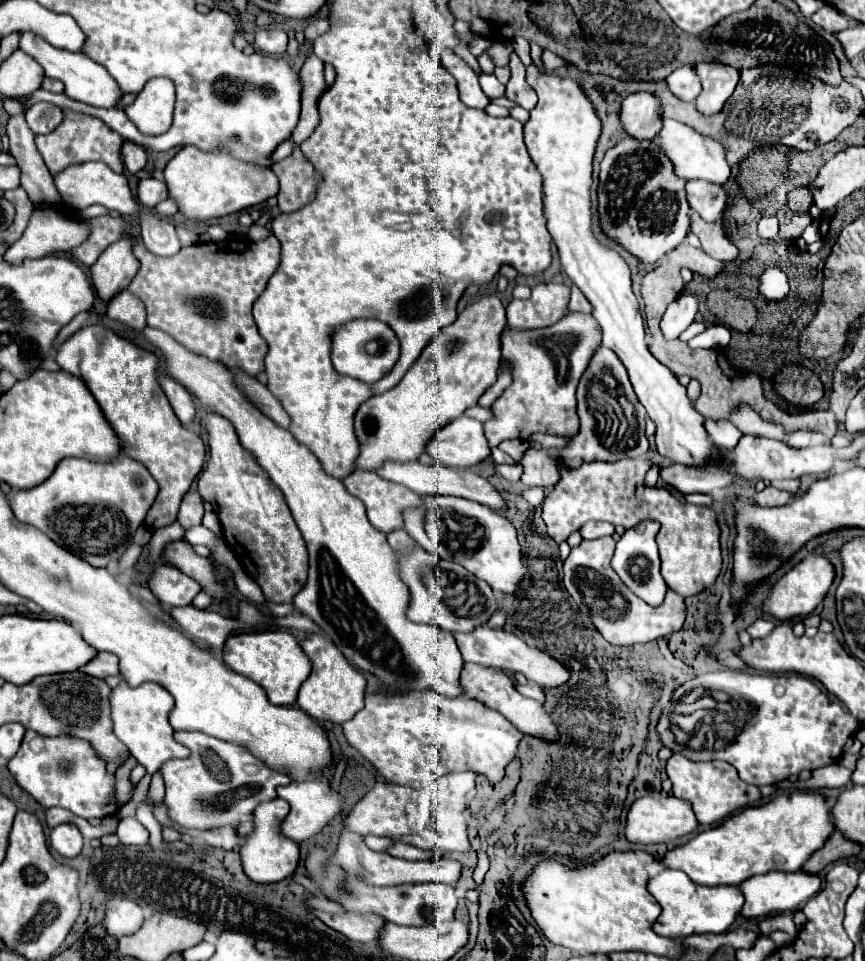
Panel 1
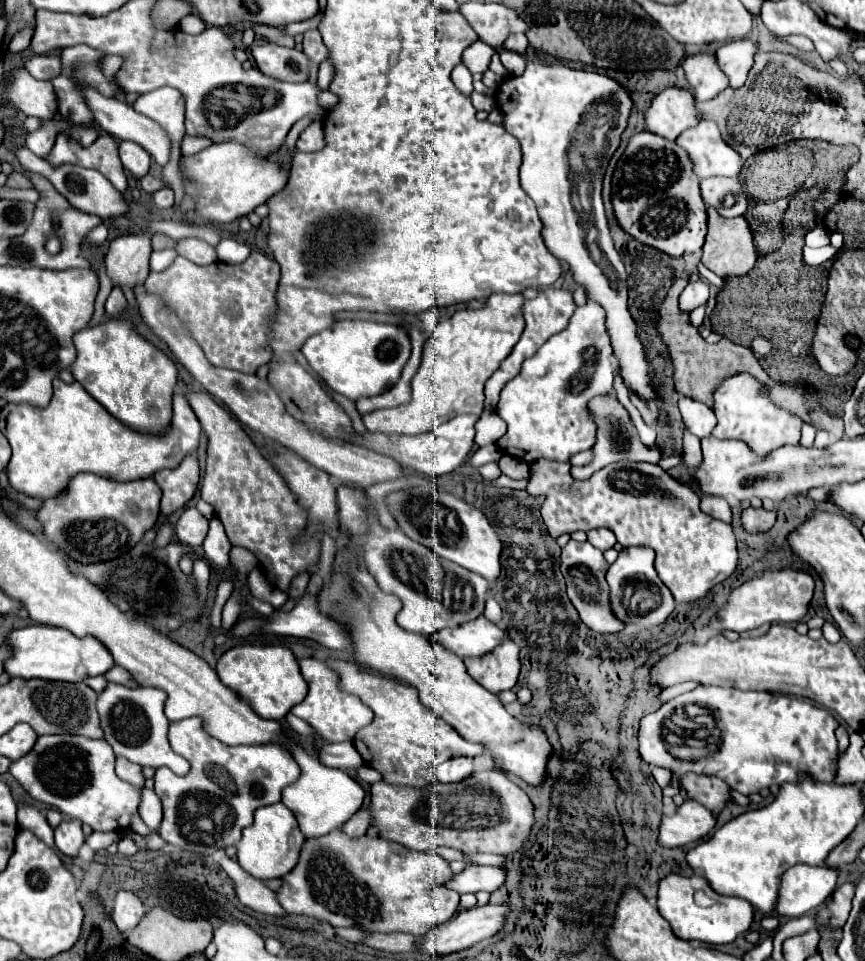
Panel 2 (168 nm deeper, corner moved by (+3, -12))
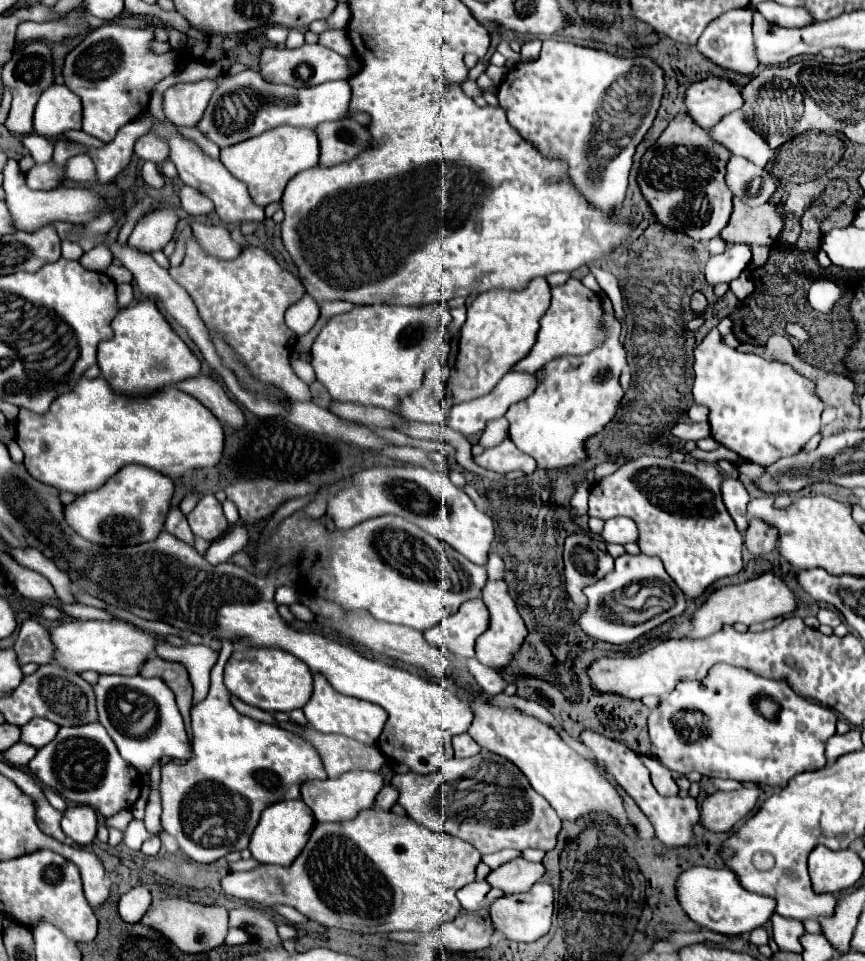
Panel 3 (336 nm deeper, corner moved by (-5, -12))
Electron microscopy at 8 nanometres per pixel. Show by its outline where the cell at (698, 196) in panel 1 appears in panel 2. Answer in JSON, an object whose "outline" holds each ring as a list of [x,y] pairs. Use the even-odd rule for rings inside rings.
{"outline":[[[710,177],[700,179],[700,193],[706,207],[716,209],[722,217],[738,217],[748,209],[748,195],[742,189],[740,179],[726,179],[726,177]],[[726,197],[734,197],[734,205],[722,205]]]}

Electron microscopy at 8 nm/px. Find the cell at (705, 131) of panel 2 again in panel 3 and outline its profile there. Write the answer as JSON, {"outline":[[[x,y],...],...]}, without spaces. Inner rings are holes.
{"outline":[[[742,109],[722,117],[722,121],[712,129],[712,137],[716,137],[722,145],[728,145],[732,155],[748,157],[756,161],[756,165],[768,165],[774,155],[774,149],[768,145],[766,137],[754,131]]]}

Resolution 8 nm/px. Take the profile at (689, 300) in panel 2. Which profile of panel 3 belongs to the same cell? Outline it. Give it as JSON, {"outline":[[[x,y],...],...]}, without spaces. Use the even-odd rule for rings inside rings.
{"outline":[[[734,243],[728,245],[724,253],[720,255],[712,255],[706,263],[706,279],[712,285],[718,283],[730,283],[732,279],[736,279],[750,263],[752,259],[752,247],[748,243]]]}

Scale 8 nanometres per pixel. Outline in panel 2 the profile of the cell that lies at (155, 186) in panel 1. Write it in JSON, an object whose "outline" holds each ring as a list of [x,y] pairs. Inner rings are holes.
{"outline":[[[160,189],[160,191],[152,193],[152,203],[158,209],[170,209],[174,205],[174,193],[172,193],[172,189]]]}

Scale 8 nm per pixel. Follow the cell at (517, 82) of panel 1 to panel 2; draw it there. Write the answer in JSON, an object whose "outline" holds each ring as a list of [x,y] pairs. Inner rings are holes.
{"outline":[[[500,53],[500,61],[510,75],[518,75],[526,65],[526,59],[522,59],[518,53]]]}

